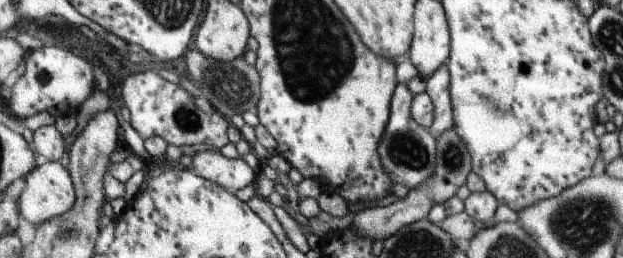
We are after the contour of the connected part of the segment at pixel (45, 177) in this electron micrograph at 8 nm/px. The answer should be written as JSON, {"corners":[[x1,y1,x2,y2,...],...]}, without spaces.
{"corners":[[47,161,38,166,35,171,25,179,25,187,21,191,20,214,33,226,40,226,46,220,52,220,60,214,66,214,68,210,74,208,76,203,76,190,71,173,67,167,62,166,57,161]]}

